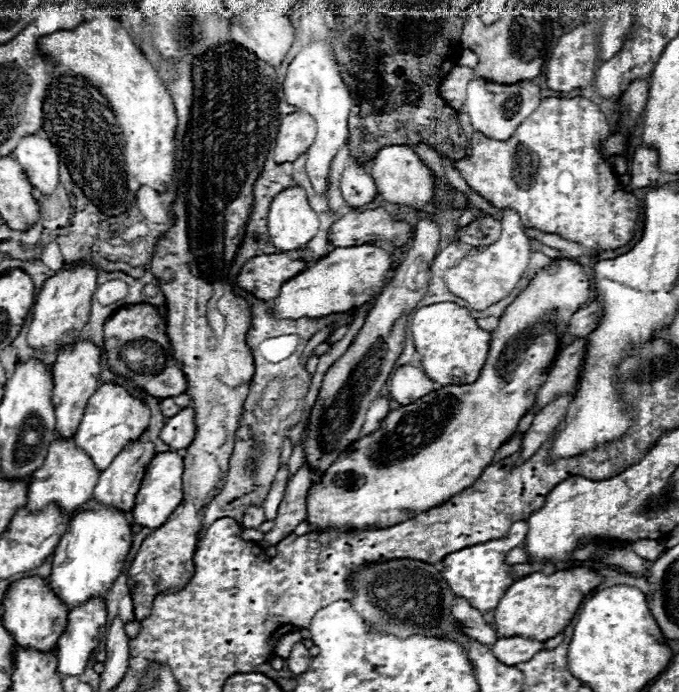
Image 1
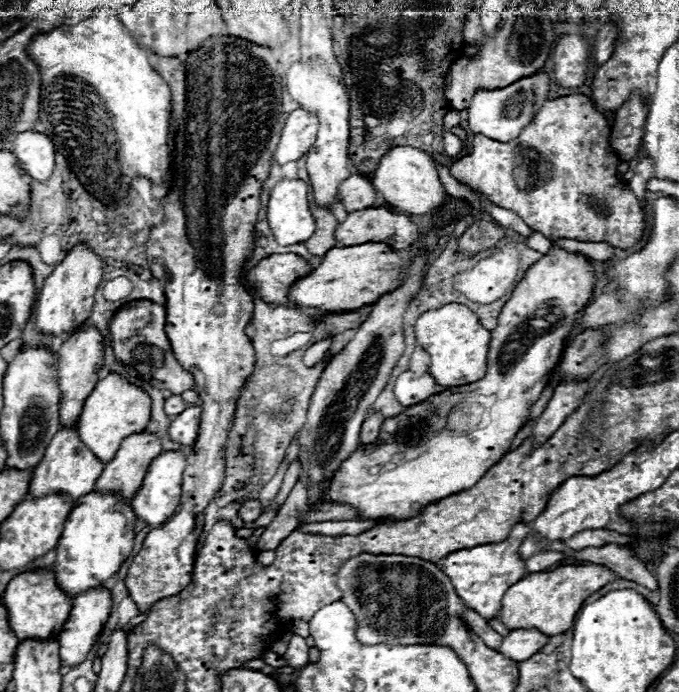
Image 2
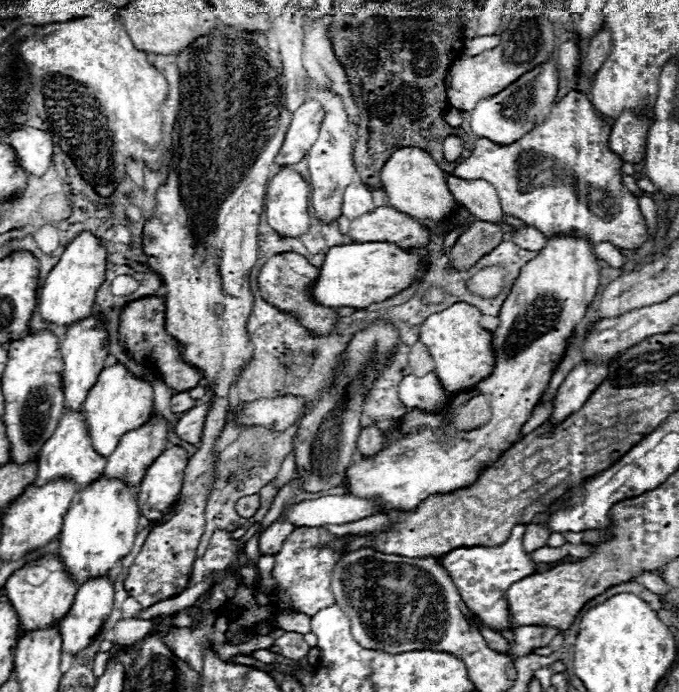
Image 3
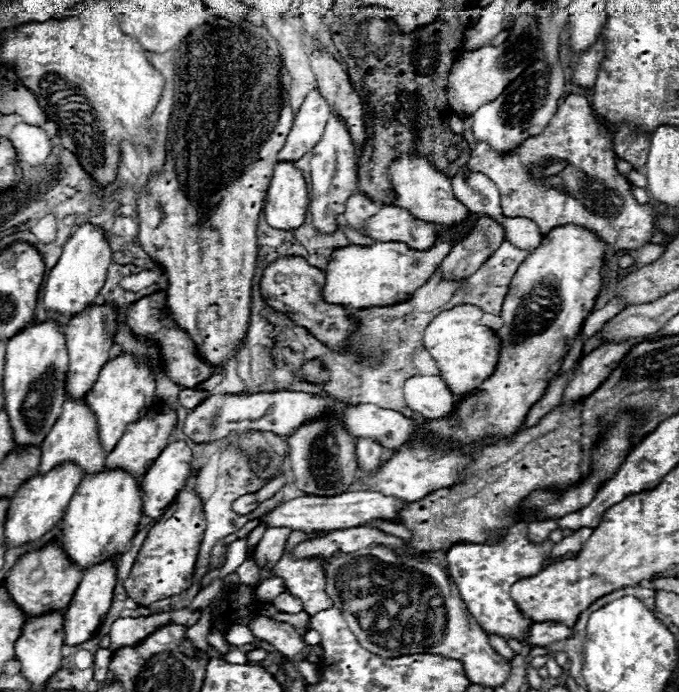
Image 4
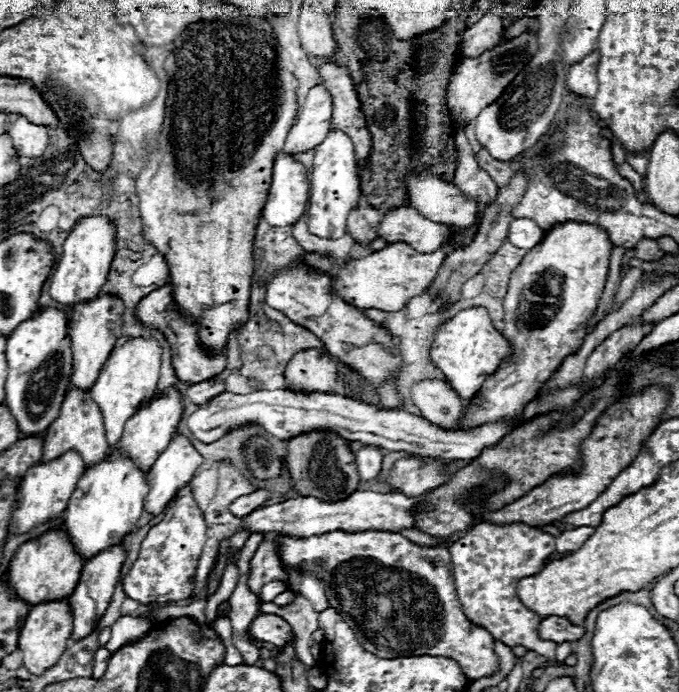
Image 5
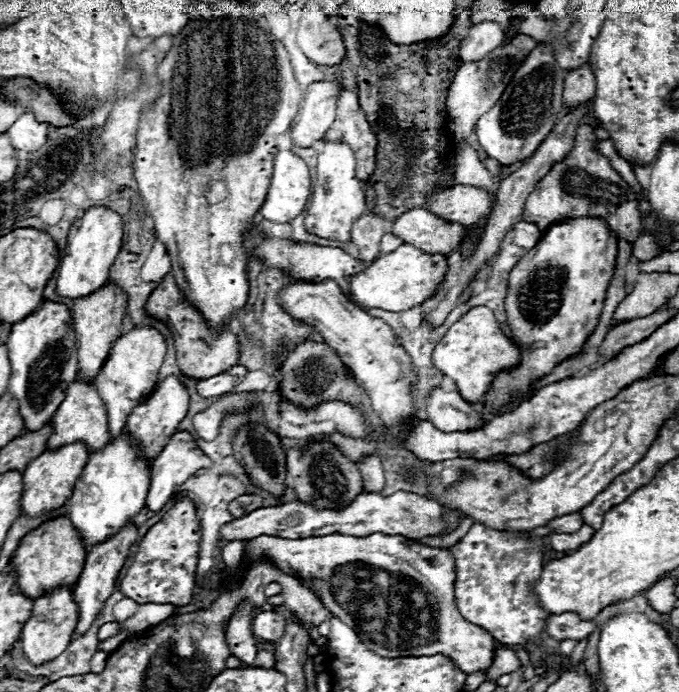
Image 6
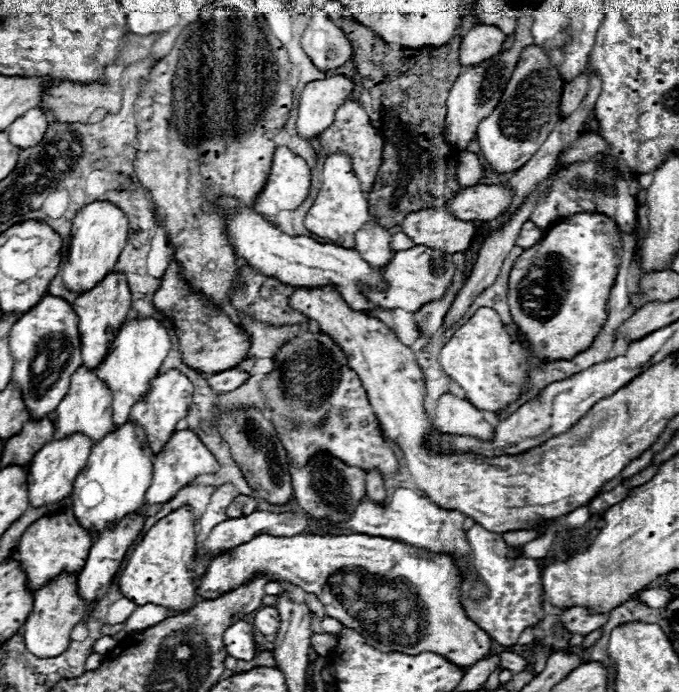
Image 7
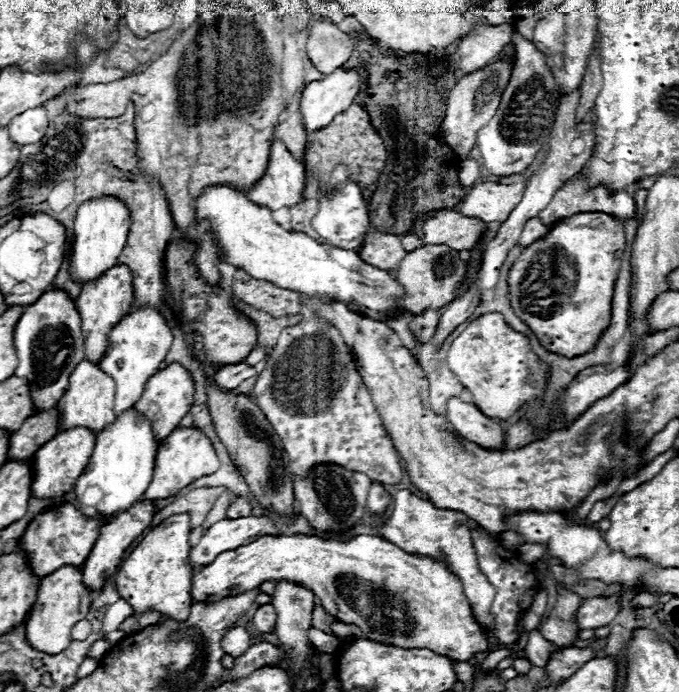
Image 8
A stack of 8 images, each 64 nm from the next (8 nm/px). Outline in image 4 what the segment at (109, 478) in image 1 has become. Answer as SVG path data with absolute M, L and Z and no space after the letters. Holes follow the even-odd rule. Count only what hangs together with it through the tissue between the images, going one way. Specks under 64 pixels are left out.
M168 406L152 408L150 412L146 412L146 416L142 416L142 420L136 420L126 426L126 432L118 440L116 448L106 456L106 468L124 468L134 478L144 476L148 472L150 464L154 464L154 460L168 446L168 438L172 434L172 430L176 428L176 422L178 422L178 416L172 408L168 408Z

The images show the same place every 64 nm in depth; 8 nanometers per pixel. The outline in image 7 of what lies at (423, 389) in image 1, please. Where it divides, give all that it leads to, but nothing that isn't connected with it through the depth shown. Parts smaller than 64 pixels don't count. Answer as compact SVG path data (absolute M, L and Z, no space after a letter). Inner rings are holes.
M444 394L436 406L436 414L432 422L444 434L458 434L458 436L474 436L480 440L492 440L494 426L490 426L476 406L468 400L460 400L452 394Z

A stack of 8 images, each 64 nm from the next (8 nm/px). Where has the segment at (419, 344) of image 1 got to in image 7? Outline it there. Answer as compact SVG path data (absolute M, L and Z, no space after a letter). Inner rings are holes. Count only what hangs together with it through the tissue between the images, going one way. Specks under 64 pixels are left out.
M480 308L466 324L462 324L454 338L442 348L440 364L444 372L466 390L466 398L478 410L484 412L504 412L512 402L520 398L522 392L530 390L532 382L528 376L526 362L528 350L522 348L520 340L510 336L498 312L492 308Z

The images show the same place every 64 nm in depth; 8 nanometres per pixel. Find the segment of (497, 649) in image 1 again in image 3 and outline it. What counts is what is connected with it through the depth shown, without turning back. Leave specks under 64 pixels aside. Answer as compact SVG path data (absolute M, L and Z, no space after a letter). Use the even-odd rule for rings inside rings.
M520 626L514 630L516 644L510 646L510 656L526 656L530 650L548 646L550 640L558 634L562 634L562 630L546 626Z

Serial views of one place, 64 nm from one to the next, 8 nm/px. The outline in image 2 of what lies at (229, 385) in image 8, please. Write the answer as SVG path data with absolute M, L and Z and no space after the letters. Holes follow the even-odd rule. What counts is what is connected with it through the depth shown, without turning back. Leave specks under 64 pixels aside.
M172 394L166 398L166 404L164 404L164 410L168 416L176 416L180 412L184 412L188 408L188 404L182 400L180 394Z

